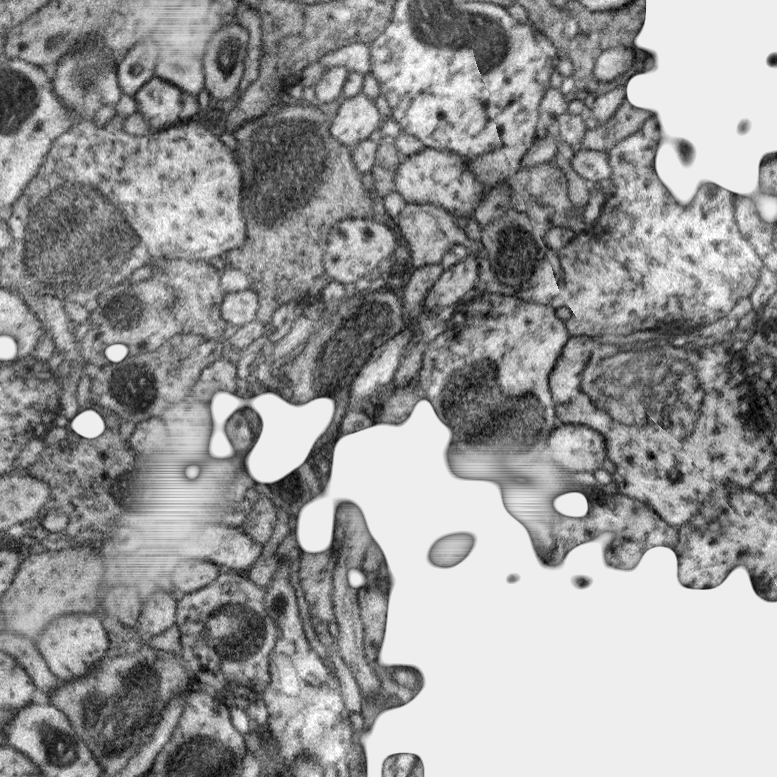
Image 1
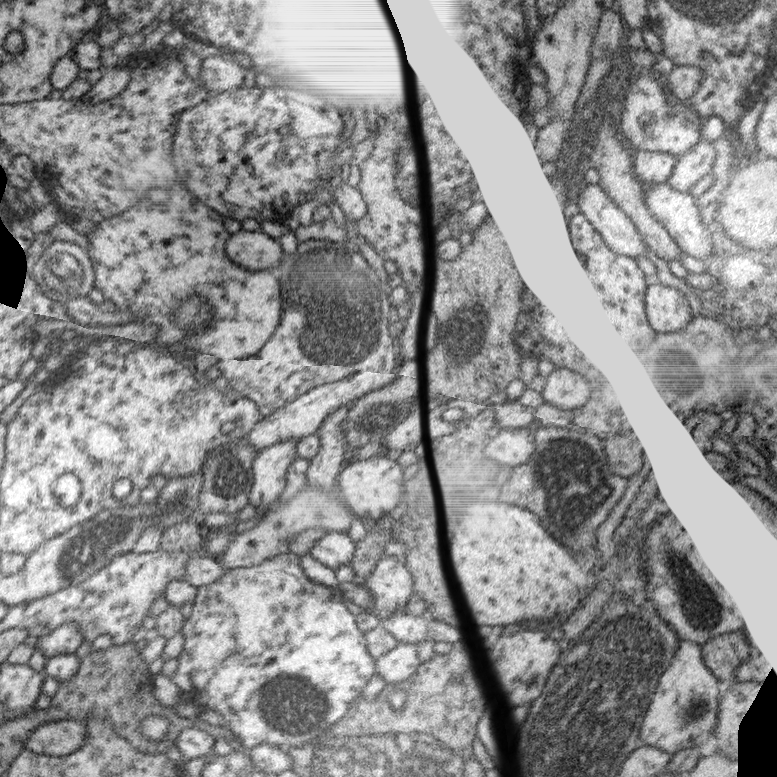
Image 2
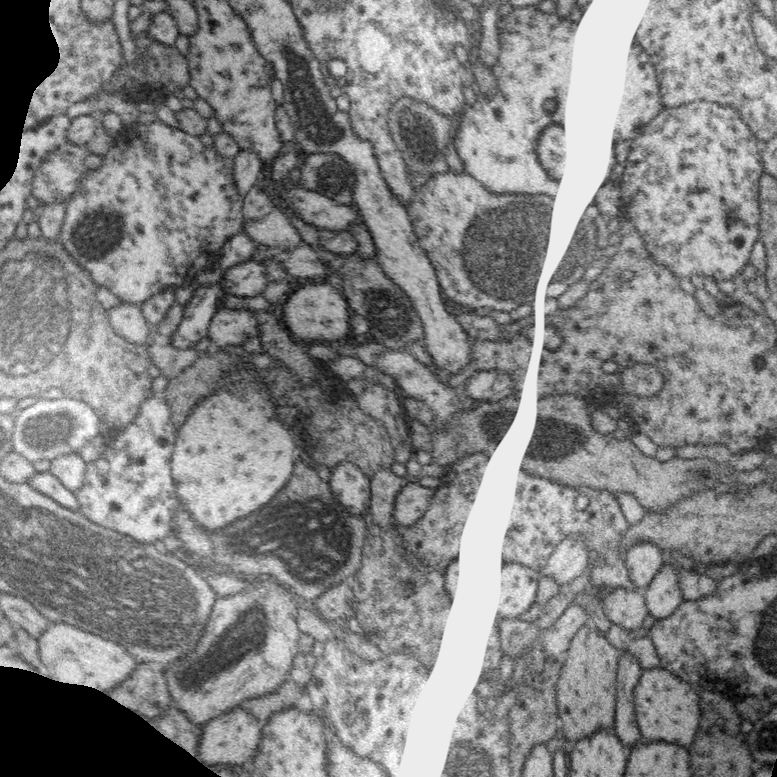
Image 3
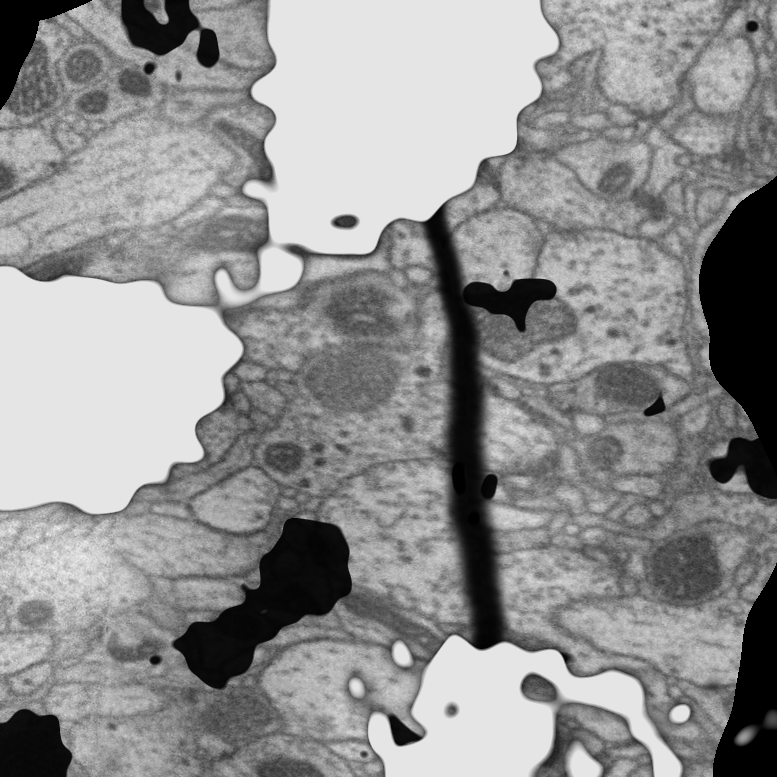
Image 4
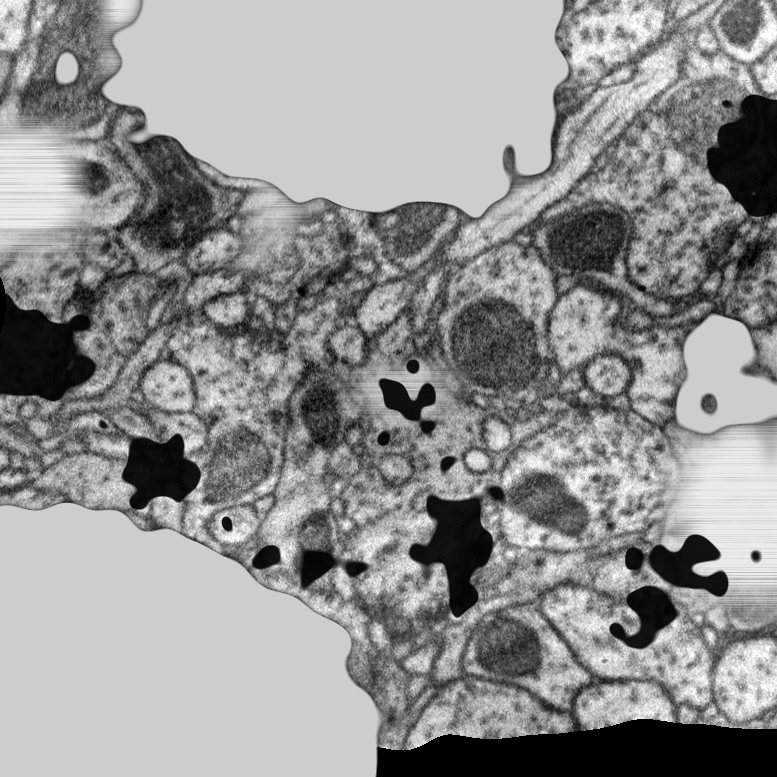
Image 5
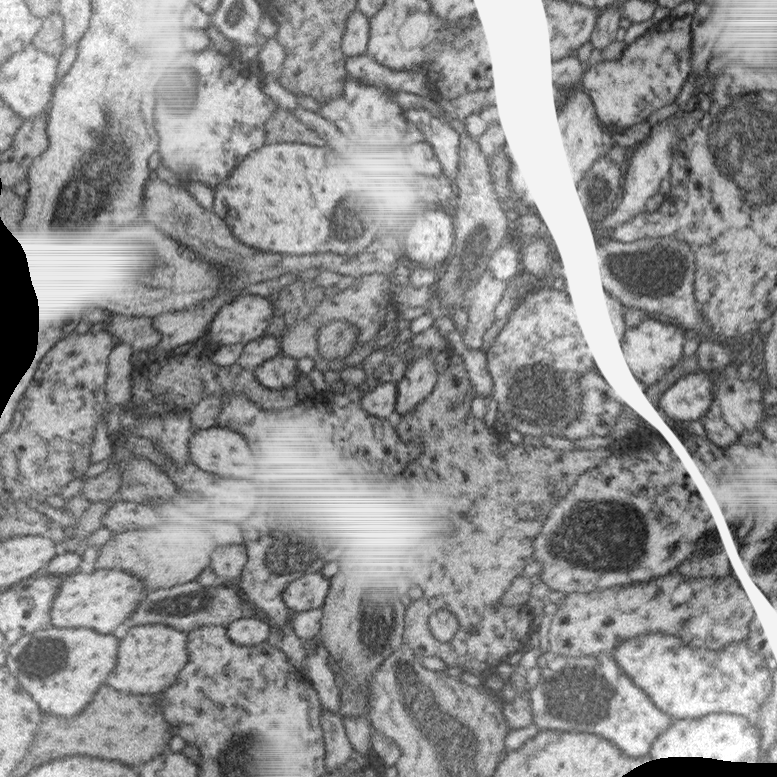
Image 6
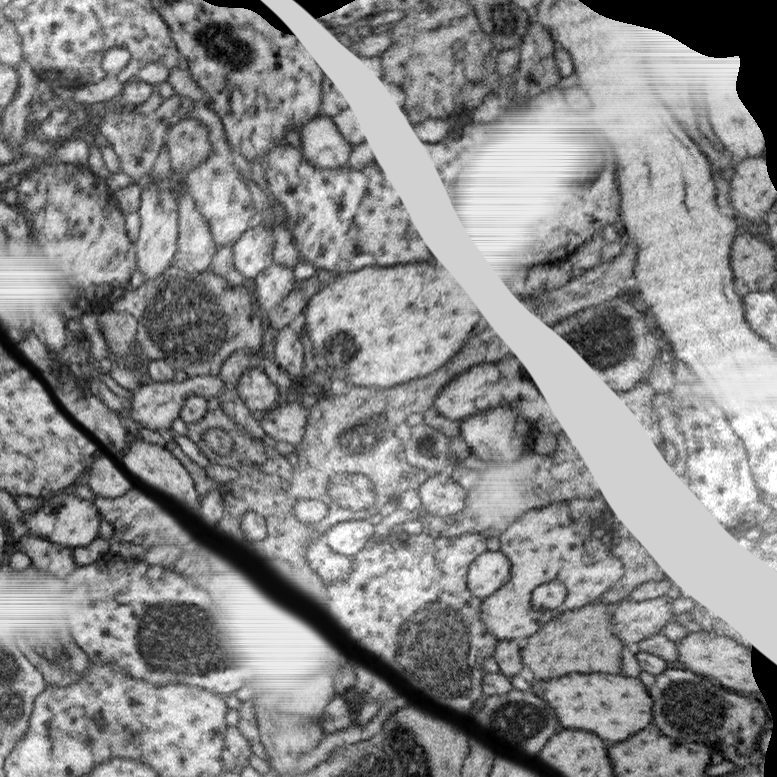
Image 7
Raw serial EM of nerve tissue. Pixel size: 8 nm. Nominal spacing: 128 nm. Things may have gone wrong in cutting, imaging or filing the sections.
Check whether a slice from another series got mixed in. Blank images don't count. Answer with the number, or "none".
4

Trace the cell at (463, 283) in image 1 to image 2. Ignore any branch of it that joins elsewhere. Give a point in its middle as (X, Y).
(270, 464)

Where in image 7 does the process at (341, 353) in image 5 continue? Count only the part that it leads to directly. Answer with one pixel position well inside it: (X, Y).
(348, 538)

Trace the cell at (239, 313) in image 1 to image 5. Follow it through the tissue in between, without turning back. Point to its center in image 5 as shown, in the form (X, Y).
(216, 251)

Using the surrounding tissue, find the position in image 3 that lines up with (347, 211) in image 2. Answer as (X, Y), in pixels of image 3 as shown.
(631, 267)

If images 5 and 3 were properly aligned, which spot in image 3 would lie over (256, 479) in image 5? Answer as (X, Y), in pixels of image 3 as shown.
(612, 517)

